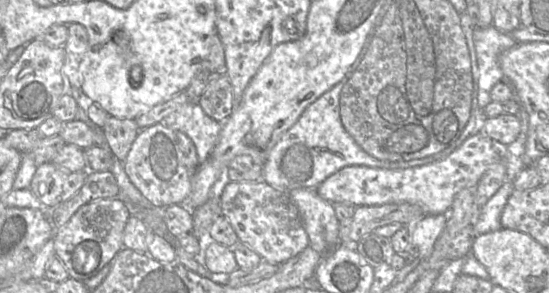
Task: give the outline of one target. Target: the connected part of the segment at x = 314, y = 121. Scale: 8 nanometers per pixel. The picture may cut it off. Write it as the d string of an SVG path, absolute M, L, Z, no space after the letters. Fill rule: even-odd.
M349 72L340 82L310 104L297 122L282 135L262 166L262 181L283 193L289 193L297 188L316 189L329 176L346 166L362 165L384 169L418 167L440 161L456 149L455 141L434 155L397 162L379 160L369 155L346 131L340 118L340 93L353 73Z

